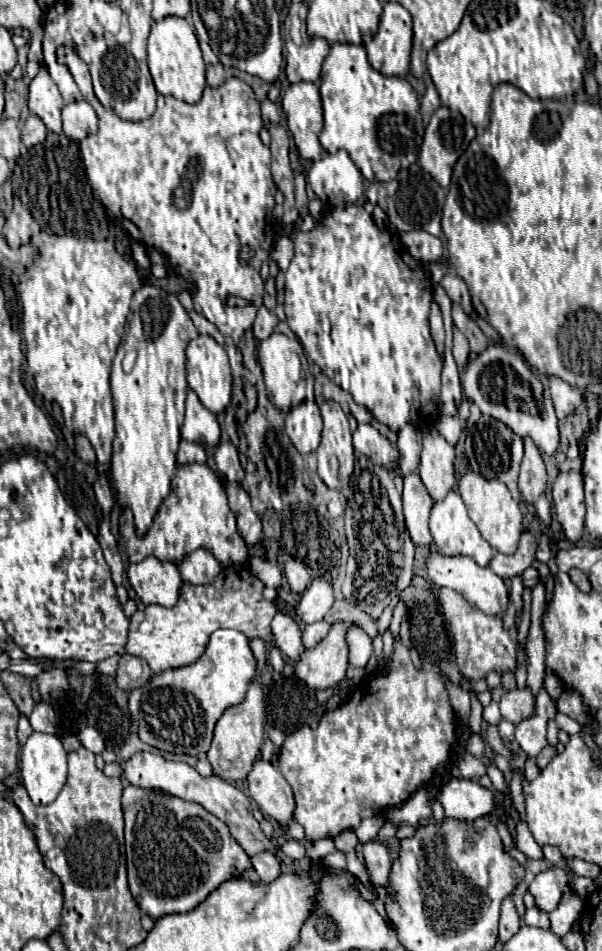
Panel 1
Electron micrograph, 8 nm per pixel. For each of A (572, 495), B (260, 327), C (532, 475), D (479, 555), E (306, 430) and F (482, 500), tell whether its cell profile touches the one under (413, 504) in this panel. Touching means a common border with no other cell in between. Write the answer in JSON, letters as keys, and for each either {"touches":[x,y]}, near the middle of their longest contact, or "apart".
{"A":"apart","B":"apart","C":"apart","D":{"touches":[428,526]},"E":"apart","F":"apart"}

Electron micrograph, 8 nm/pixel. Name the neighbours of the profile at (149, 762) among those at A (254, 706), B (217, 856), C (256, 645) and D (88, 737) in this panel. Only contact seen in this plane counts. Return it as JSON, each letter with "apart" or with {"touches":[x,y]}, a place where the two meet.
{"A":{"touches":[225,779]},"B":{"touches":[203,807]},"C":"apart","D":"apart"}

